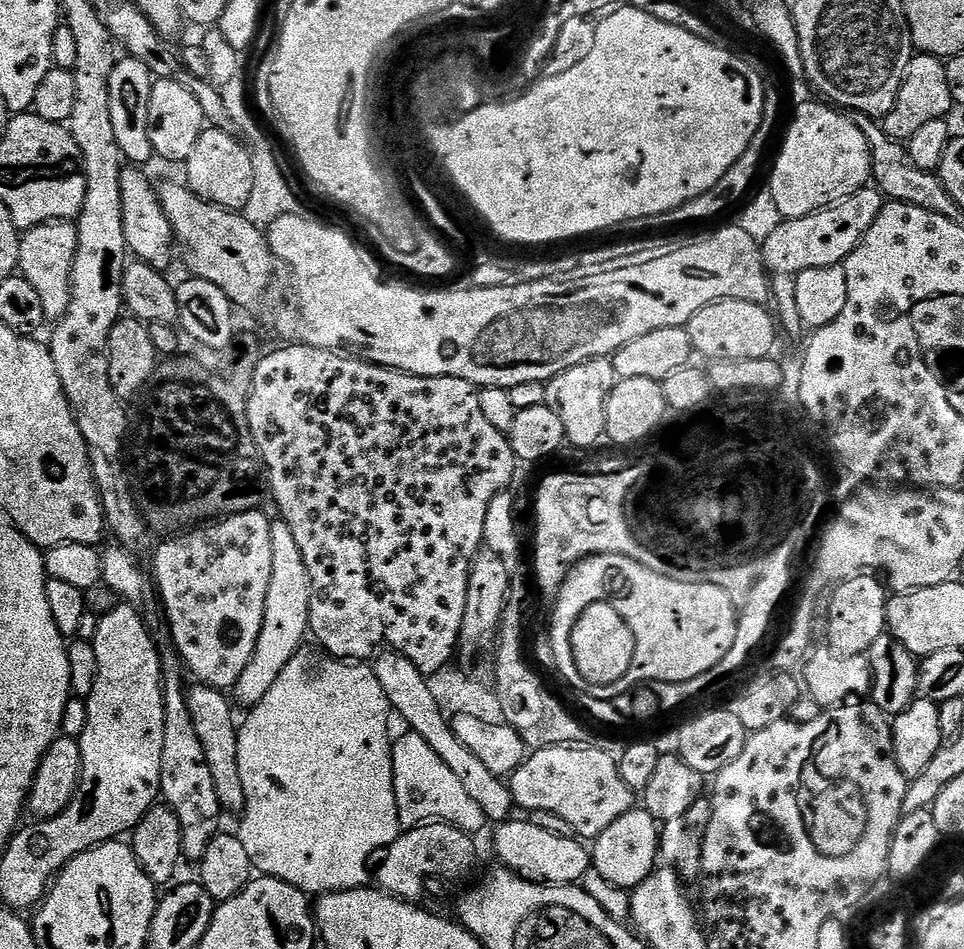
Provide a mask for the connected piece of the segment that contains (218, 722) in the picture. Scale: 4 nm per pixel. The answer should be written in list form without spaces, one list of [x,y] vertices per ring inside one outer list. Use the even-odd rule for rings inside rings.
[[[195,686],[196,688],[189,687],[186,692],[186,701],[188,703],[188,710],[190,712],[190,722],[193,723],[194,726],[194,734],[198,738],[198,742],[202,744],[202,750],[206,754],[206,762],[210,766],[210,774],[214,778],[214,786],[216,787],[216,794],[218,796],[218,802],[220,803],[221,809],[228,810],[228,808],[236,808],[236,810],[243,809],[244,807],[244,795],[242,794],[242,784],[241,784],[241,779],[238,778],[238,762],[236,761],[236,734],[238,731],[238,724],[237,721],[232,721],[232,708],[233,705],[230,703],[228,705],[228,700],[223,691],[218,688],[209,688],[207,686]]]

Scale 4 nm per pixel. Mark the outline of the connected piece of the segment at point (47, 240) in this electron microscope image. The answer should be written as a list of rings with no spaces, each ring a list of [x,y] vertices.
[[[49,220],[36,228],[27,229],[20,236],[18,272],[38,290],[42,310],[49,321],[61,319],[69,302],[68,287],[72,278],[72,258],[76,253],[76,225],[67,220]]]

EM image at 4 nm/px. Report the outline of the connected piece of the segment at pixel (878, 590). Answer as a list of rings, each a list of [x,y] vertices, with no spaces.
[[[857,574],[835,585],[836,593],[833,594],[832,601],[828,604],[827,643],[844,656],[867,653],[873,642],[879,636],[885,635],[890,596],[885,585],[879,579],[876,581],[875,578],[877,579],[872,574]]]

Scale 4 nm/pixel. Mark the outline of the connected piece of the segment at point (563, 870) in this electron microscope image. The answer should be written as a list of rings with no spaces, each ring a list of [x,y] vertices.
[[[526,818],[509,819],[501,823],[496,832],[496,856],[503,867],[508,868],[523,880],[532,880],[536,884],[575,885],[590,870],[590,852],[579,844],[576,838],[558,838],[534,826]]]

